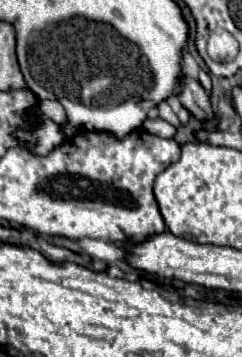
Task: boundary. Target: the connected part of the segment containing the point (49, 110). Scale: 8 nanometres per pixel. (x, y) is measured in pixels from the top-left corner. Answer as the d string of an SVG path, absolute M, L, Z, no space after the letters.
M41 101L39 103L39 109L41 109L41 113L45 115L45 117L49 117L51 121L55 121L55 123L59 123L59 125L63 125L65 123L65 109L57 103L57 101Z

